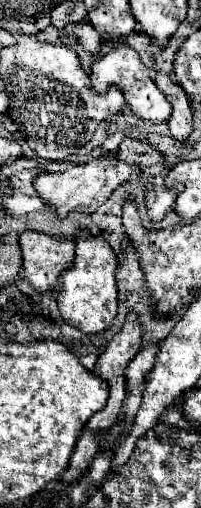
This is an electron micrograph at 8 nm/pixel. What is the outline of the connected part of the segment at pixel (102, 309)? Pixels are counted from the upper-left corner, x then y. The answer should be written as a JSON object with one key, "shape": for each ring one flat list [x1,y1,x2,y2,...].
{"shape":[[79,230,75,234,75,260,69,270,65,270,57,284,57,304,63,320,87,334,95,334,109,328,117,314,117,280,115,280,117,256,105,238,93,238,89,230]]}

